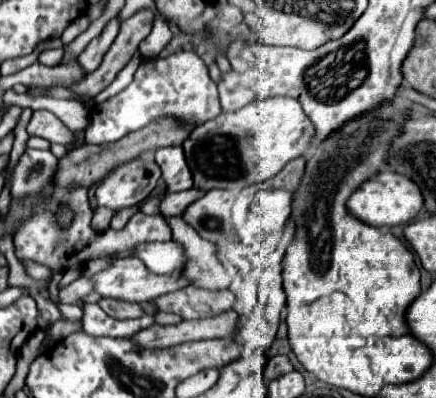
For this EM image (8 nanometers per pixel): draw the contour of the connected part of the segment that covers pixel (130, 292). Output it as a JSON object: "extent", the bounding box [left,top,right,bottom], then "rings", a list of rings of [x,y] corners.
{"extent":[90,257,190,303],"rings":[[[134,257],[116,259],[104,271],[90,275],[90,281],[94,285],[94,293],[98,293],[100,297],[112,297],[112,299],[122,299],[122,301],[130,301],[130,303],[152,301],[158,295],[164,295],[164,293],[170,293],[170,291],[176,291],[176,289],[182,289],[182,287],[190,285],[190,281],[186,277],[170,279],[170,277],[164,277],[164,275],[150,273],[150,271],[146,271],[146,267],[142,267],[140,259],[134,259]]]}

